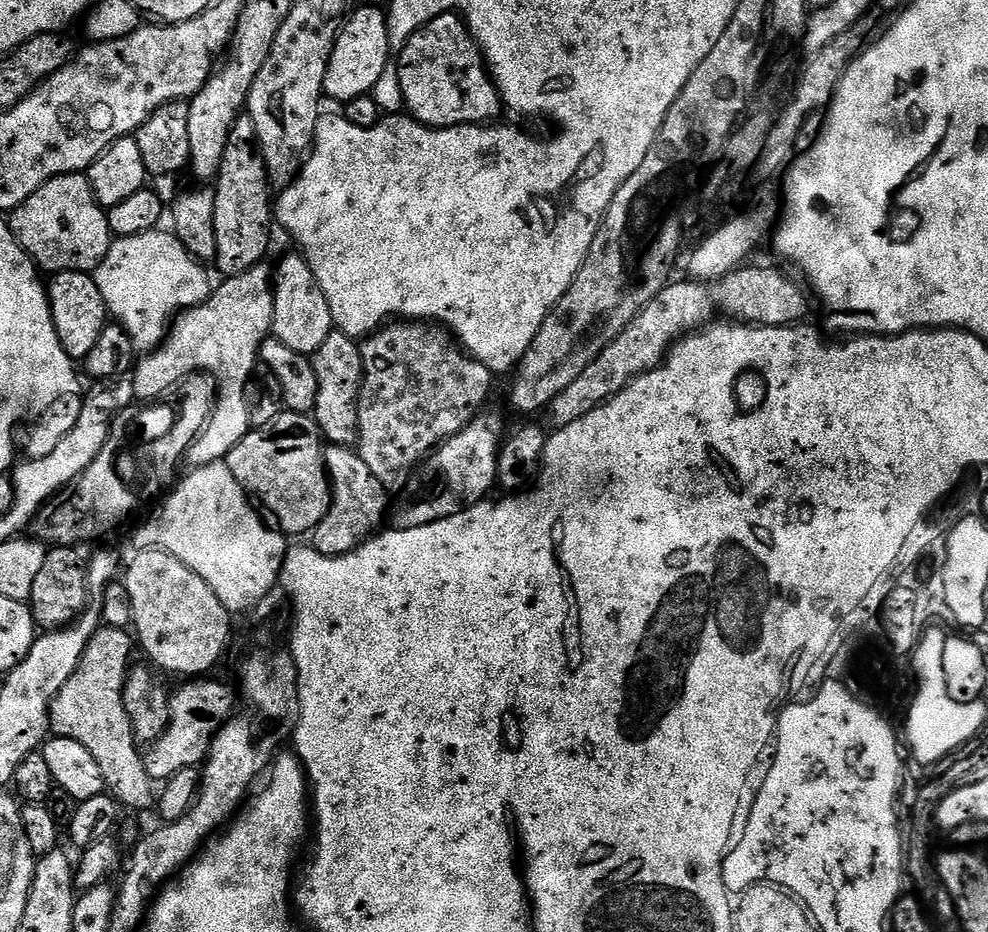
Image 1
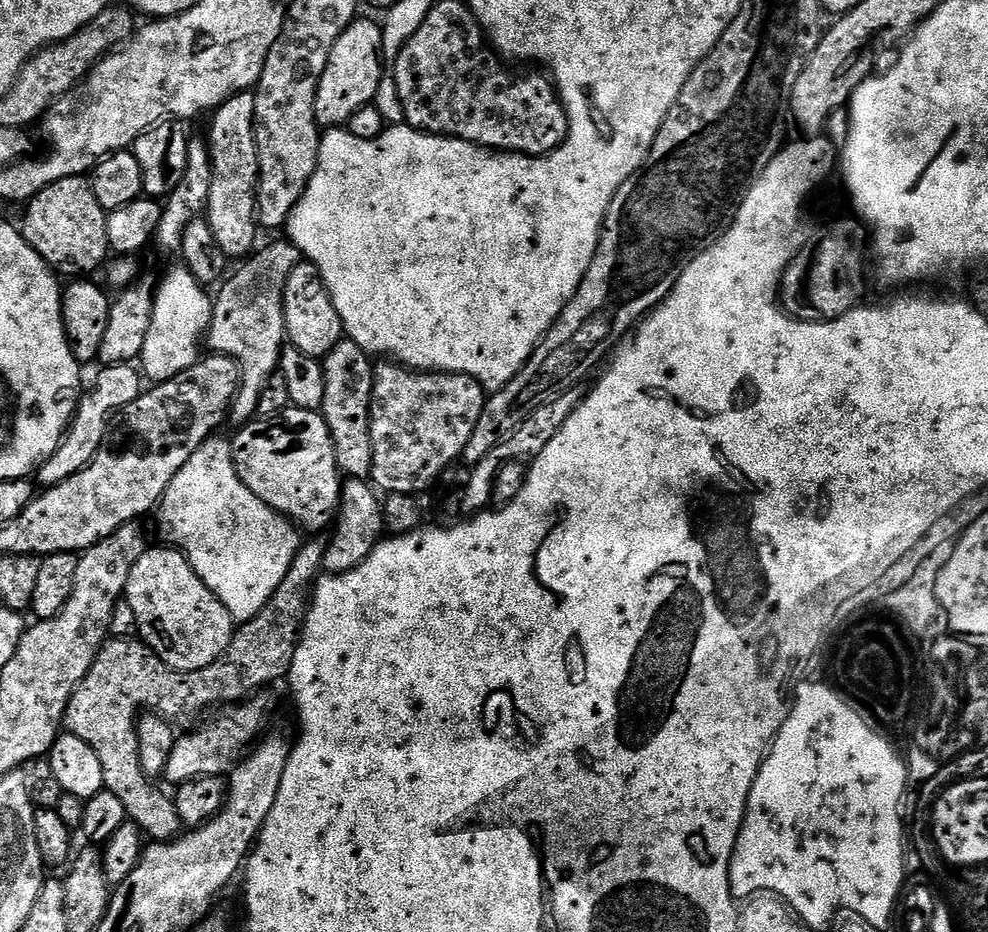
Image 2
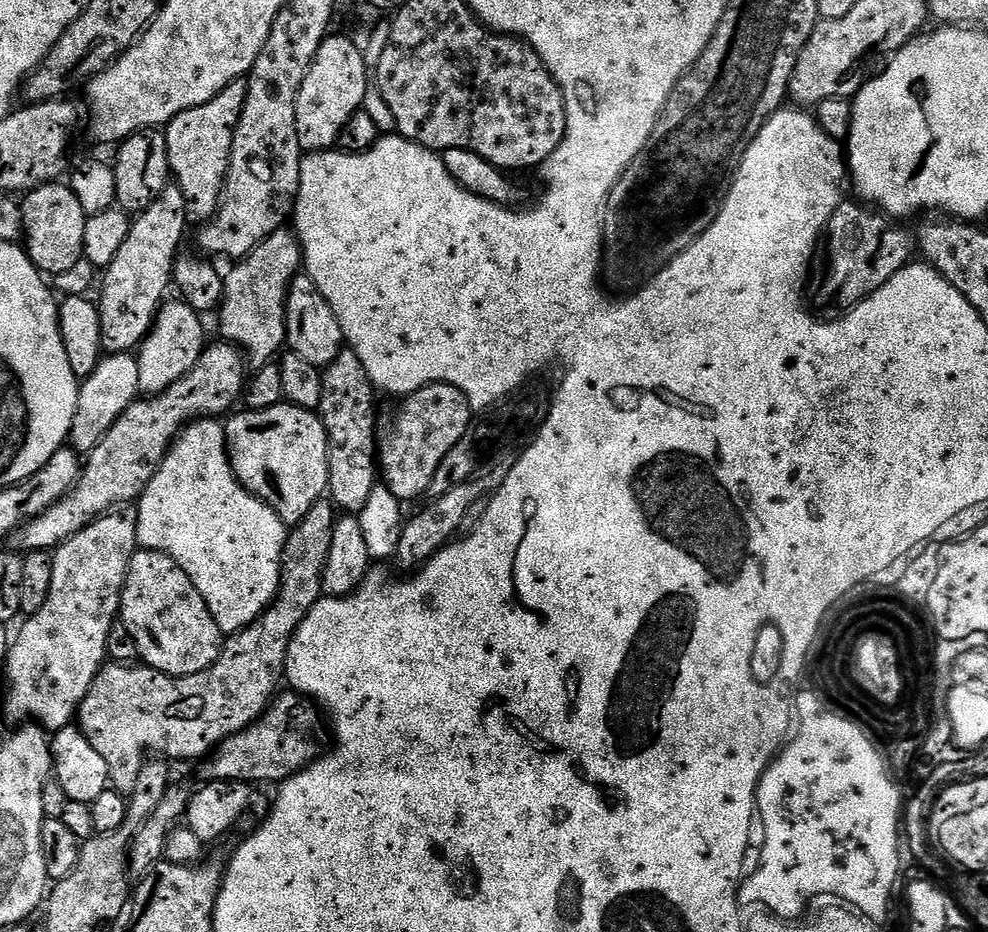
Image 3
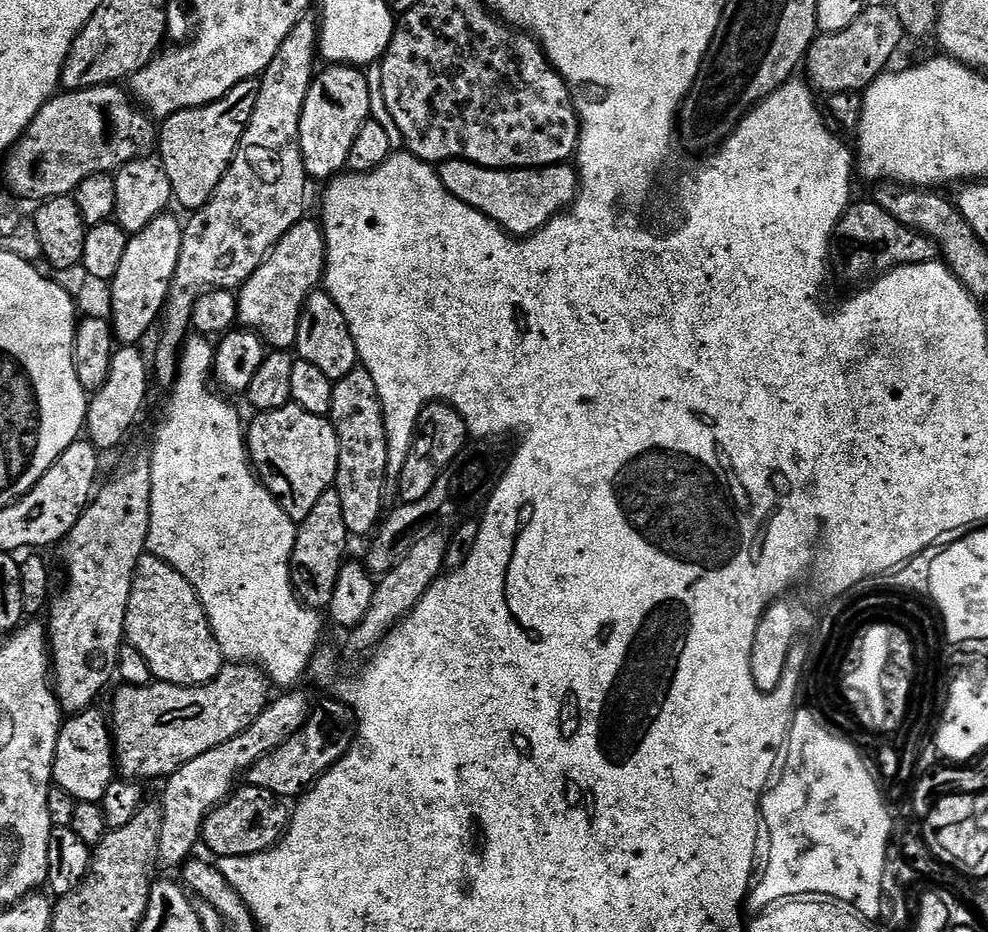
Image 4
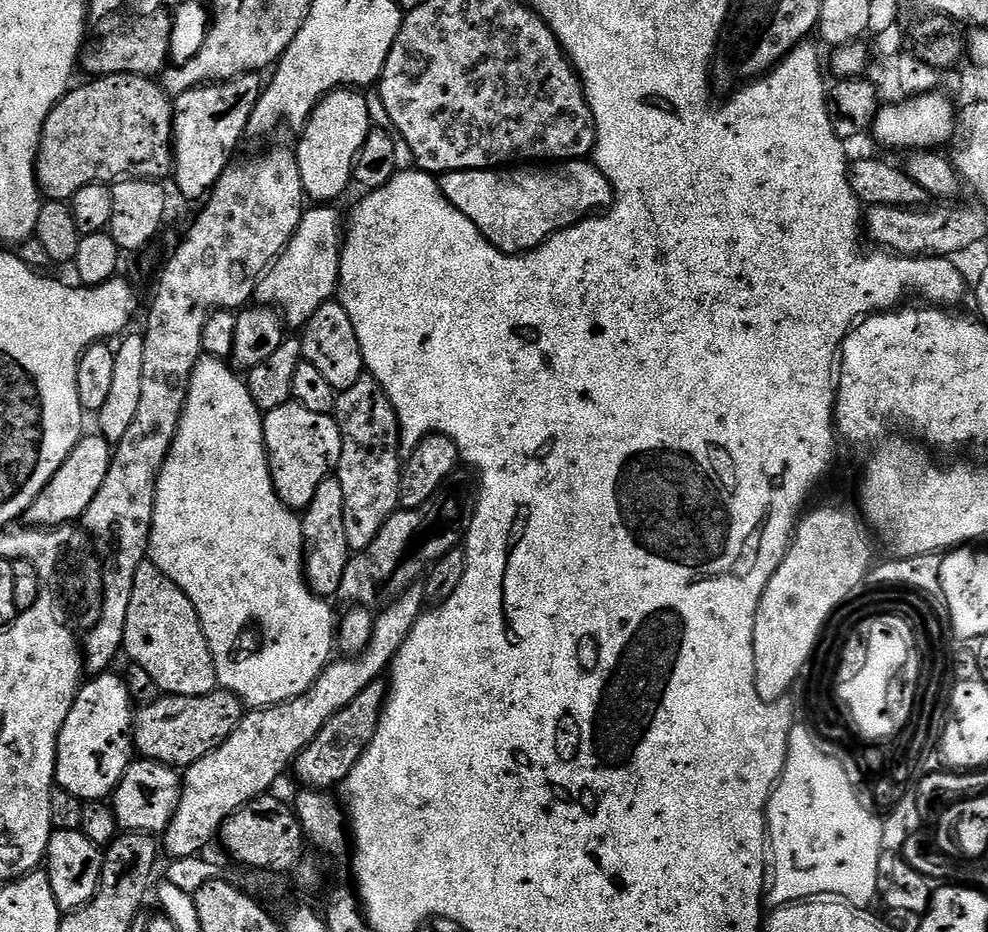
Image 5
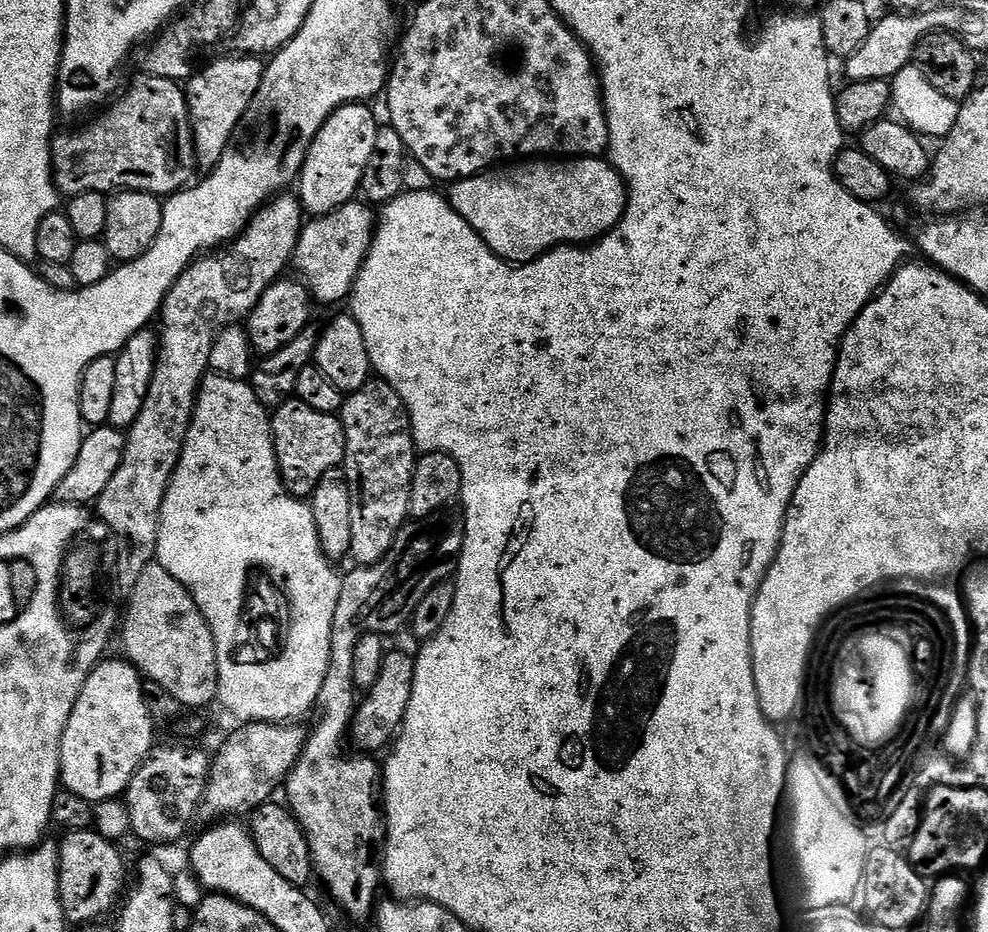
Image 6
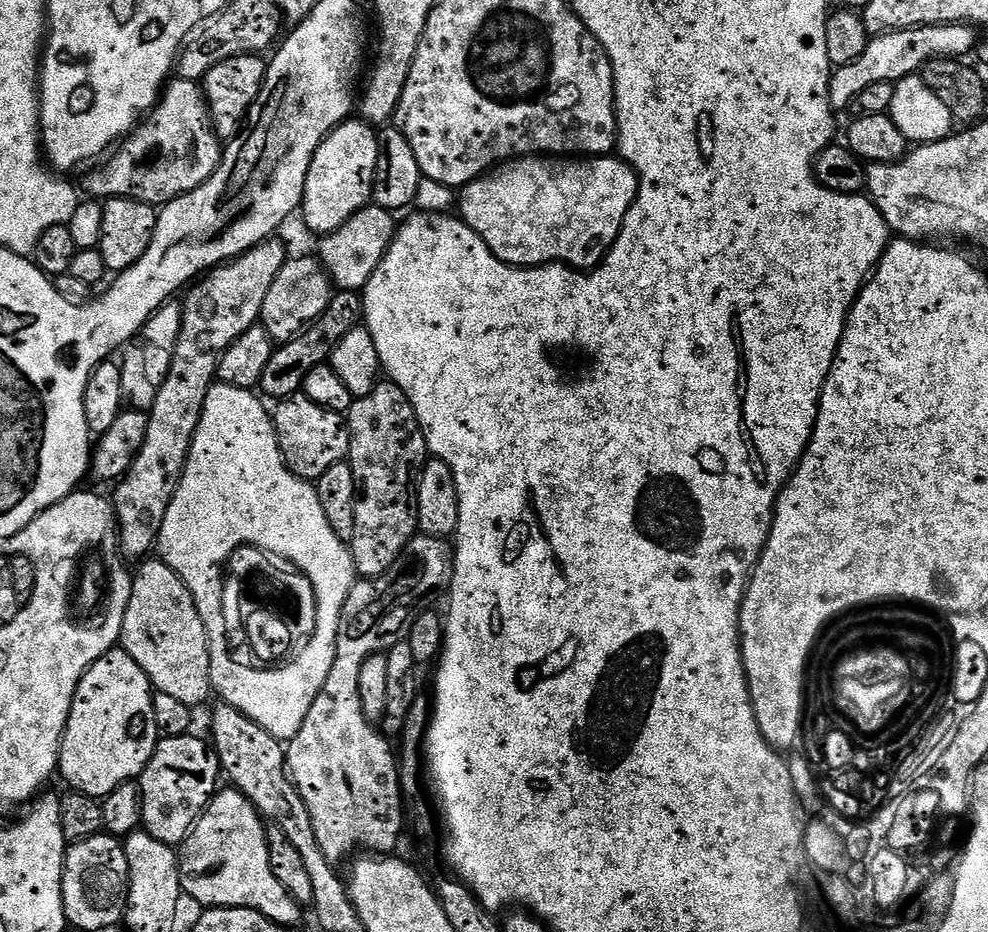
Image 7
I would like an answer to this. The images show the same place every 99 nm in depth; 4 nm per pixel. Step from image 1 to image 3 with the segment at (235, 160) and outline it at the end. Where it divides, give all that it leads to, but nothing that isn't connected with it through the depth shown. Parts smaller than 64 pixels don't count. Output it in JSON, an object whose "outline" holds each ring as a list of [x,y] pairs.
{"outline":[[[247,79],[236,80],[210,102],[178,114],[166,126],[168,166],[171,175],[175,179],[177,176],[180,180],[196,180],[192,184],[192,192],[190,188],[190,212],[193,217],[213,211],[212,191],[215,190],[216,184],[212,180],[224,182],[228,179],[228,170],[232,162],[232,143],[236,137],[240,115],[246,106],[247,93]]]}

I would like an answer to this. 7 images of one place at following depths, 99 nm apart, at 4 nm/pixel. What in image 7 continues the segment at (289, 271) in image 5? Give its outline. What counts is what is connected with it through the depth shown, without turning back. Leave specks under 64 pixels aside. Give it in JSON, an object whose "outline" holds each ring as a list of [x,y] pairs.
{"outline":[[[369,203],[368,207],[358,210],[354,218],[350,218],[338,230],[319,241],[318,259],[324,265],[337,289],[345,292],[359,293],[370,282],[370,274],[378,270],[390,242],[396,236],[397,217],[377,204]]]}

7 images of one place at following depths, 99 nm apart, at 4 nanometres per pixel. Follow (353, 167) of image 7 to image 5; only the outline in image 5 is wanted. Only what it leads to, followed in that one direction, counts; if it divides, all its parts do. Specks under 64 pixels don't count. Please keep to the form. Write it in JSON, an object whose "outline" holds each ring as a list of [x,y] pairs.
{"outline":[[[337,88],[335,92],[318,101],[316,109],[308,117],[302,131],[299,133],[300,145],[295,145],[294,151],[298,170],[302,178],[304,195],[312,202],[336,202],[336,199],[353,183],[352,167],[356,161],[358,150],[362,150],[362,142],[366,142],[366,134],[374,127],[367,109],[366,95],[350,88]]]}

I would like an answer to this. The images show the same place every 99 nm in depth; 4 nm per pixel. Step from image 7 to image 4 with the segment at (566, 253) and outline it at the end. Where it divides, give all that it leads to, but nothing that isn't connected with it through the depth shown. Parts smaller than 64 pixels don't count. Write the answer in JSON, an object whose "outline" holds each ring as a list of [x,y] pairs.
{"outline":[[[445,160],[439,165],[440,180],[454,198],[486,214],[509,236],[523,238],[545,228],[555,216],[576,201],[580,177],[571,163],[551,164],[545,168],[483,168],[468,160]]]}

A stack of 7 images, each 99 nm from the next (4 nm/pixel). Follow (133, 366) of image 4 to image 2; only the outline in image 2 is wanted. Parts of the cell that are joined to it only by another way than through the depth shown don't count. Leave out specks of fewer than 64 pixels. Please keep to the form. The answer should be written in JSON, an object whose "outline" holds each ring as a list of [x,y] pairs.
{"outline":[[[110,364],[99,369],[96,381],[92,389],[81,395],[79,404],[76,405],[76,415],[67,432],[64,433],[60,444],[54,450],[54,454],[48,457],[38,469],[41,485],[51,486],[58,482],[66,482],[78,470],[85,468],[96,456],[96,451],[103,448],[106,443],[104,435],[108,432],[108,419],[112,412],[119,413],[128,407],[130,402],[139,398],[142,391],[142,376],[132,364]]]}

